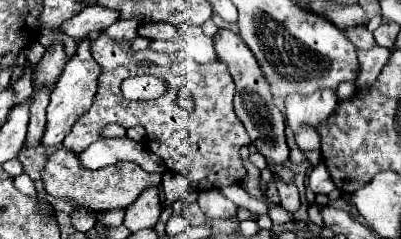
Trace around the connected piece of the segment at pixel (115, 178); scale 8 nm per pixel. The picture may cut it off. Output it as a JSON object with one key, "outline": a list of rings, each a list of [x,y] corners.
{"outline":[[[69,150],[53,152],[41,174],[43,174],[47,194],[59,196],[59,198],[69,198],[73,204],[87,206],[93,212],[115,210],[115,208],[123,210],[123,208],[131,206],[145,188],[161,184],[159,174],[149,174],[135,162],[121,162],[121,164],[113,164],[113,166],[107,166],[101,170],[85,170],[79,164],[77,156]]]}

